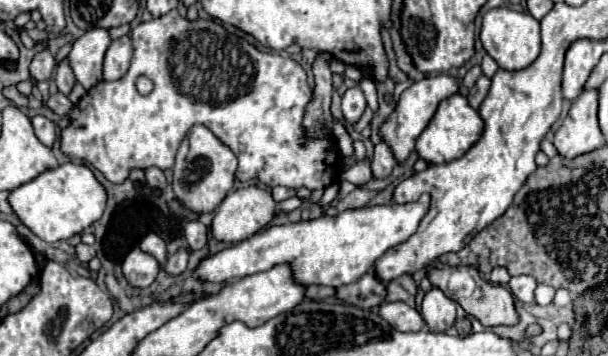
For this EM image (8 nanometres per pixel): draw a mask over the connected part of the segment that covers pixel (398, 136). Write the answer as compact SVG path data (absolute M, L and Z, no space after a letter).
M439 74L439 76L427 76L419 82L413 82L399 98L395 110L389 114L389 118L381 124L381 140L389 144L395 162L403 162L415 148L415 140L419 138L419 134L425 130L425 126L429 124L429 120L433 118L437 104L445 98L449 98L451 94L455 94L457 88L457 78L449 76L449 74Z

